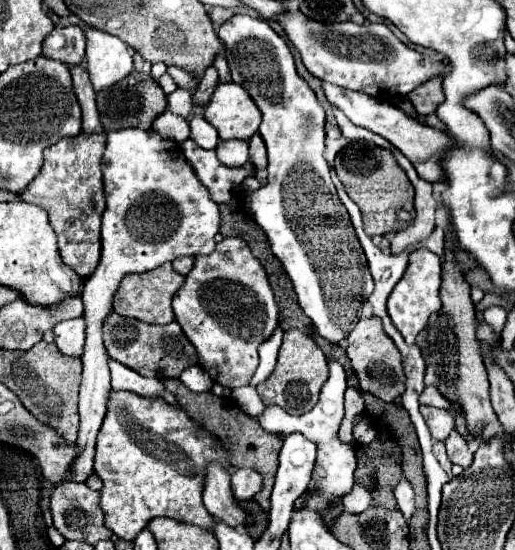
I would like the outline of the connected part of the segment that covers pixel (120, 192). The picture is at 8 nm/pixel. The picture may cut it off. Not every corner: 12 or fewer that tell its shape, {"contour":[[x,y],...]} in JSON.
{"contour":[[107,133],[101,261],[83,287],[73,481],[111,395],[101,325],[129,273],[209,255],[219,209],[177,143]]}

